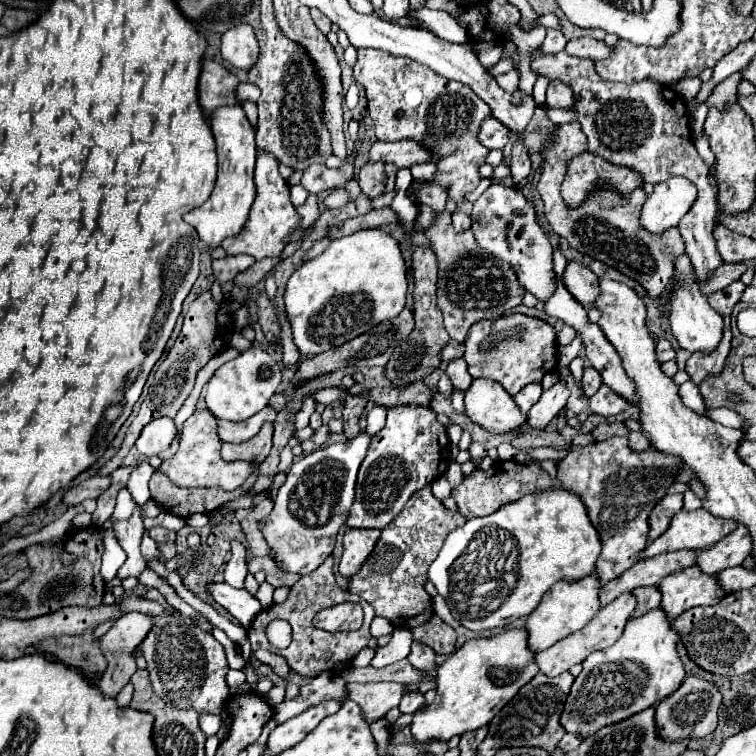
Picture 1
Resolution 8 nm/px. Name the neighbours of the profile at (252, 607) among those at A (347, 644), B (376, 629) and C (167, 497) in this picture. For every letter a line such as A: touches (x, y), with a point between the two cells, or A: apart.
A: touches (254, 616)
B: apart
C: apart

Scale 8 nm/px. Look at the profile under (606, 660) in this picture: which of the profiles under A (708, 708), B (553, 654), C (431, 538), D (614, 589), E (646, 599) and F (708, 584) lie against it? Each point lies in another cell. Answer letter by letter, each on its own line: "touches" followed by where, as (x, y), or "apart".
A: touches (673, 692)
B: touches (607, 646)
C: apart
D: apart
E: touches (645, 613)
F: touches (664, 613)

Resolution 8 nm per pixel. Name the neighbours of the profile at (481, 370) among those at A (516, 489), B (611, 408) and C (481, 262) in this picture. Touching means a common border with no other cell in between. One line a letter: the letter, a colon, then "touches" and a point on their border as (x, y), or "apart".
A: apart
B: apart
C: touches (482, 321)

